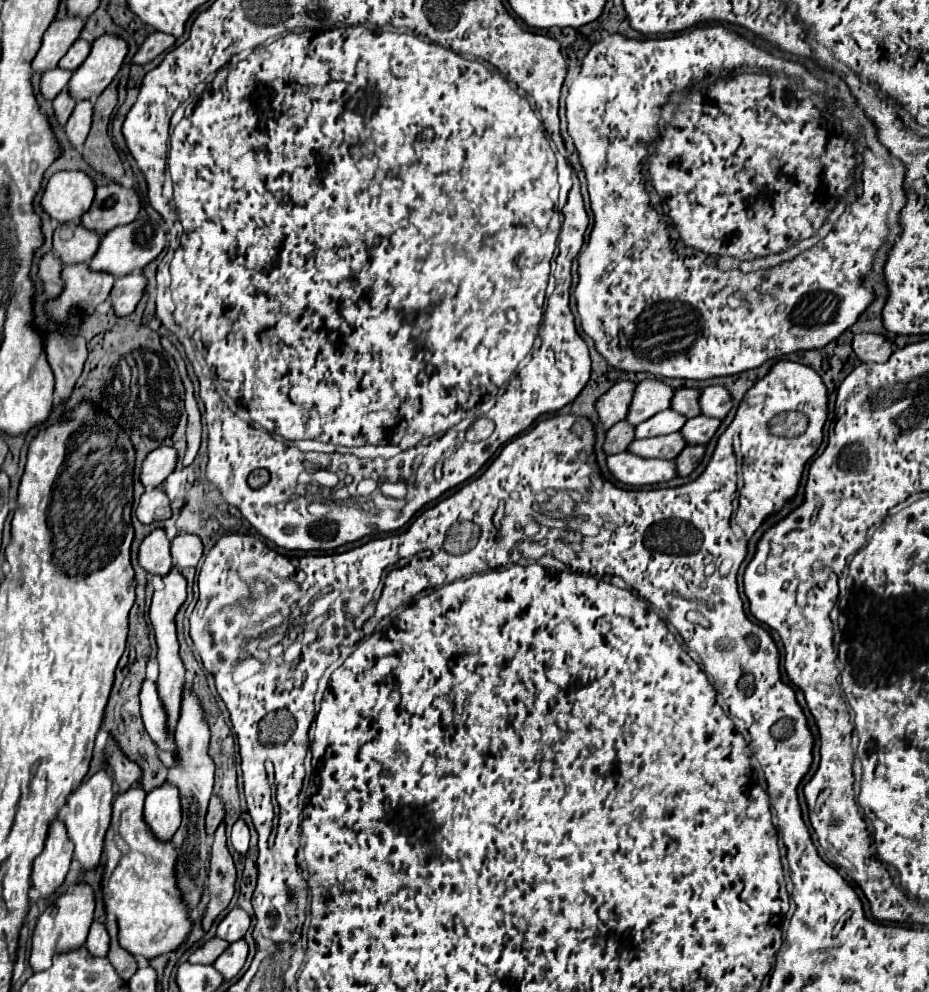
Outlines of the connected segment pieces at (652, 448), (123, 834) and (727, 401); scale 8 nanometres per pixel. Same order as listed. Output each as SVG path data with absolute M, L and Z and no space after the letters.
M680 432L668 434L668 436L656 436L656 438L646 438L646 440L634 440L630 444L630 452L642 458L664 458L672 460L676 458L686 446L686 440L682 438Z
M130 788L114 800L112 824L106 832L108 860L102 894L106 910L116 914L120 944L130 950L130 954L152 960L178 950L192 930L192 920L174 882L178 852L170 842L158 842L154 834L150 834L150 826L146 826L142 818L144 798L146 792L142 788Z
M708 386L702 390L700 396L700 408L704 416L712 418L724 418L732 410L732 396L724 386Z

